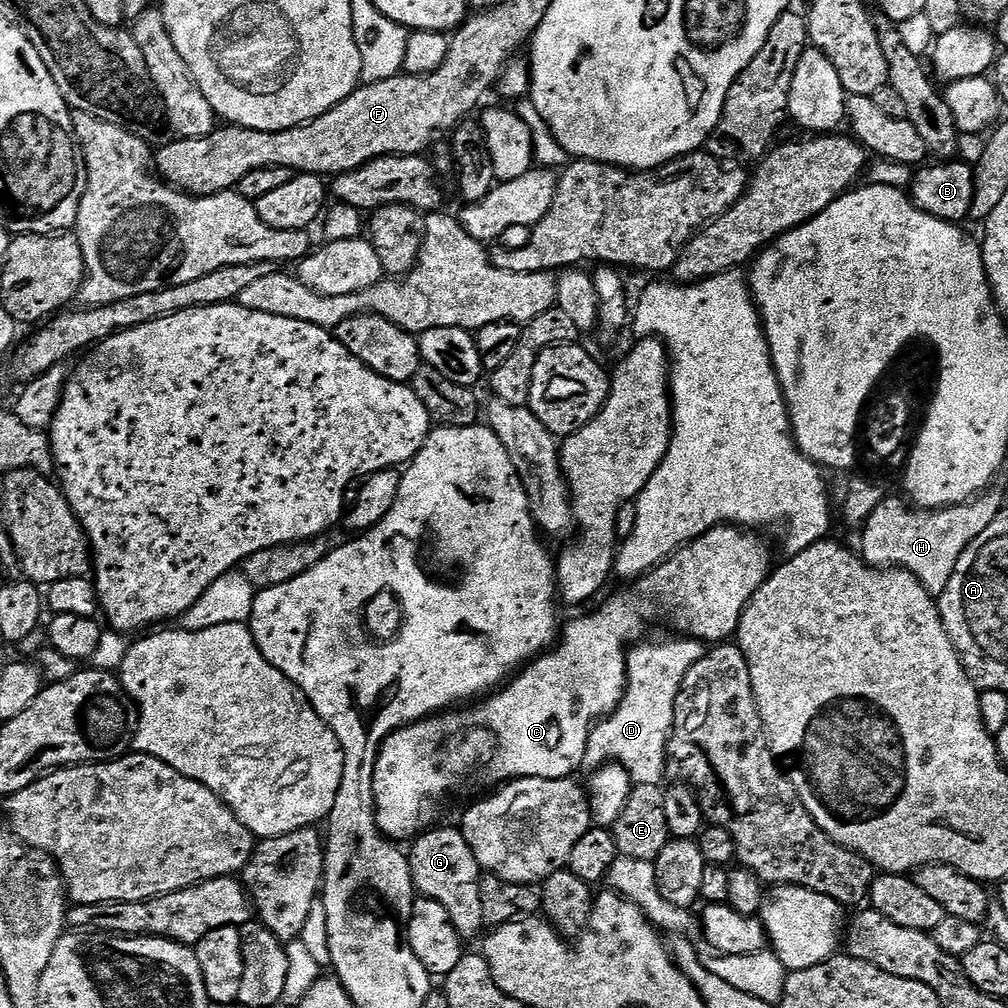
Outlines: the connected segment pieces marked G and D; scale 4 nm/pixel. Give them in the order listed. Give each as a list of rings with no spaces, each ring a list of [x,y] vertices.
[[[433,826],[411,841],[412,852],[410,850],[407,857],[413,874],[415,891],[421,897],[433,899],[443,906],[462,940],[470,942],[476,935],[479,937],[486,928],[482,918],[480,893],[482,869],[474,858],[474,850],[470,850],[470,842],[466,842],[459,827],[440,827]]]
[[[676,638],[680,640],[660,640],[657,644],[637,643],[628,649],[628,685],[624,687],[624,697],[622,702],[615,708],[609,716],[605,716],[600,723],[595,724],[592,728],[590,738],[586,742],[586,758],[584,759],[583,771],[593,774],[599,771],[601,767],[608,764],[620,764],[628,772],[633,785],[645,784],[646,786],[654,786],[655,784],[663,785],[666,780],[668,770],[668,740],[672,737],[672,727],[674,726],[674,714],[676,713],[676,703],[678,702],[678,690],[682,690],[682,682],[686,678],[686,674],[690,674],[690,668],[696,662],[703,658],[706,648],[701,641],[691,638]]]

